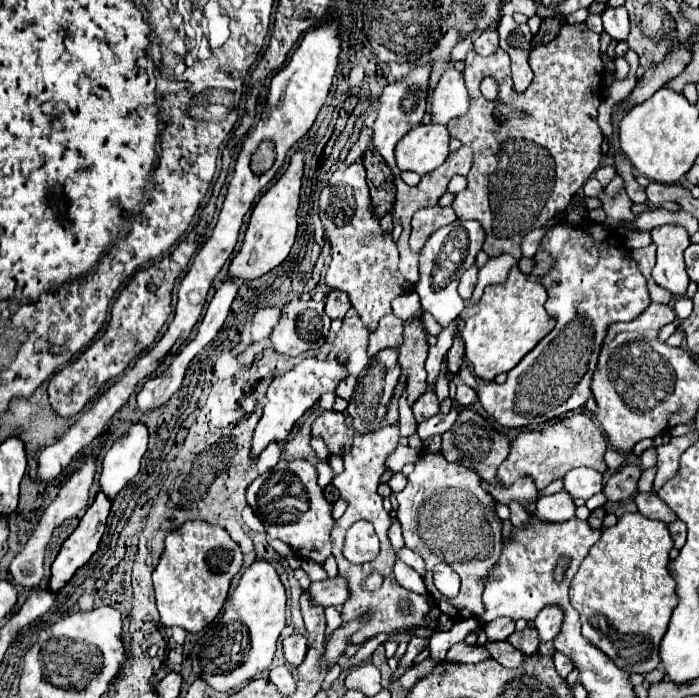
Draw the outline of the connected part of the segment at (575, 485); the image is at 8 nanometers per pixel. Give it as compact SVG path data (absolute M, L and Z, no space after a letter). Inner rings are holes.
M573 468L563 478L565 490L577 500L589 500L603 490L603 476L593 468Z

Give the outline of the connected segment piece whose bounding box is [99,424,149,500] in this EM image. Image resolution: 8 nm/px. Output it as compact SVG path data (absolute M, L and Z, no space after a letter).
M133 424L105 454L103 472L99 476L99 486L111 500L121 492L121 488L139 472L139 462L147 450L147 428L145 424Z

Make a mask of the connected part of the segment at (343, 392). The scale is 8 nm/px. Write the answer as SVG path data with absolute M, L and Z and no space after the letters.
M351 374L351 376L347 376L345 380L341 380L339 382L339 386L337 386L337 396L339 398L345 398L345 400L349 400L351 398L351 394L353 394L353 390L355 390L355 386L357 386L357 378Z

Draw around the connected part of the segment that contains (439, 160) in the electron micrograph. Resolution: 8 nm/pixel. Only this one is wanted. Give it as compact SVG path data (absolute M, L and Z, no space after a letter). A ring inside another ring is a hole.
M419 124L405 134L397 148L397 166L401 170L413 170L421 176L441 166L449 154L451 134L443 124Z

